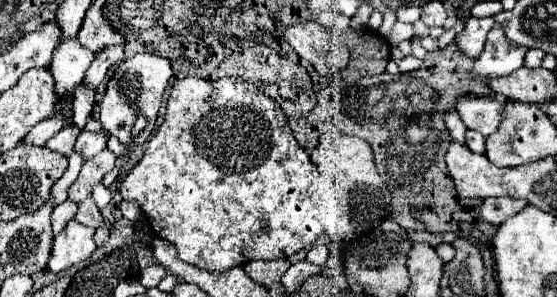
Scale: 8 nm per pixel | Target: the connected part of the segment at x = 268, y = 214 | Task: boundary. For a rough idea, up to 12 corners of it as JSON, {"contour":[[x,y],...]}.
{"contour":[[185,77],[121,181],[179,259],[311,247],[317,169],[239,77]]}

